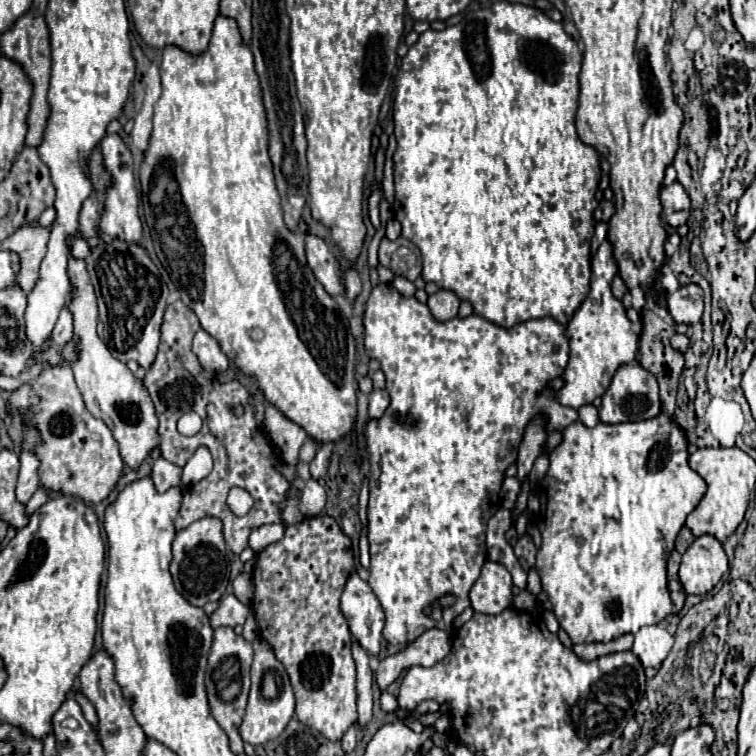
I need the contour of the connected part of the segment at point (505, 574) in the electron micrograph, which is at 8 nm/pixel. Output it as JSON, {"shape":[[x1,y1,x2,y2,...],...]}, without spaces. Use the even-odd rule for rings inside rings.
{"shape":[[487,560,481,576,471,588,471,608,481,614,501,614,513,602,513,582,509,570,499,564]]}

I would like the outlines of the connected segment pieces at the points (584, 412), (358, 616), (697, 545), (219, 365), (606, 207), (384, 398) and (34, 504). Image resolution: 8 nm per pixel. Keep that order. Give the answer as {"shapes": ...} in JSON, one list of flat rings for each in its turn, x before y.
{"shapes":[[[593,404,583,406,579,412,581,412,581,420,585,426,595,426,599,422,598,409]],[[357,572,345,584,341,610,349,622,351,636,365,648,373,658,381,652,381,632,385,624,385,614,367,582,363,582]],[[699,536,687,548,679,568,679,580,687,594,707,594,729,570,727,554,715,536]],[[199,330,193,338,193,352,199,358,201,366,209,372,223,372,229,366,227,356,221,352,215,338,211,338,205,330]],[[603,199,599,203,599,207,595,210,595,220,597,222,607,222,613,213,615,212,615,206,612,201]],[[375,388,371,394,369,394,369,417,379,418,385,408,389,406,389,394,385,390,379,390]],[[39,488,35,494,33,494,33,498,25,504,25,514,27,516,31,516,41,504,45,504,47,502,47,494,45,494,45,490,43,488]]]}

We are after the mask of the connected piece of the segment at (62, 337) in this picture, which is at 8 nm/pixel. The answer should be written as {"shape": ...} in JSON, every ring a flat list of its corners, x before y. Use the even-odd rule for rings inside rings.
{"shape":[[63,308,61,314,59,314,59,320,53,328,53,342,57,346,65,346,71,338,73,338,73,318,71,318,69,310]]}

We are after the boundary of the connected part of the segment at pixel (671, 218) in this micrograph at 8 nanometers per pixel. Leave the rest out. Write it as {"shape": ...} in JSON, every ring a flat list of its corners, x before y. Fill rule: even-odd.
{"shape":[[673,182,671,186,661,188,661,204,663,204,663,214,661,220,673,228,681,226,687,222,691,204,685,188,679,182]]}

